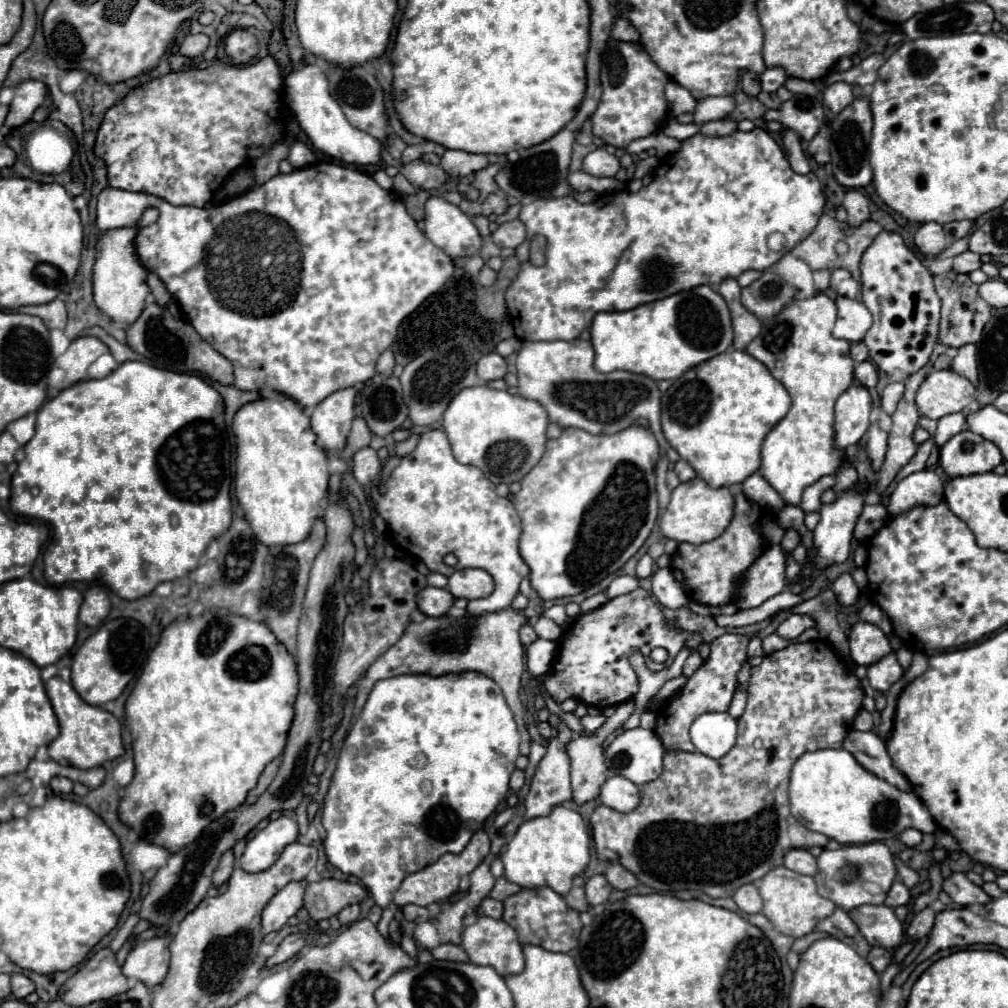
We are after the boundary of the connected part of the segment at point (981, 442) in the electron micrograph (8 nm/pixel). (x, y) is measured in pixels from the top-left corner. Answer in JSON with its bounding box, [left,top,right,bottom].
[940,430,1002,478]

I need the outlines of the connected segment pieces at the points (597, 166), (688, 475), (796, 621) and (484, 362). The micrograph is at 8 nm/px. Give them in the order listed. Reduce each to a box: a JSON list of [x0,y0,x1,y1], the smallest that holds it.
[[582,148,620,176],[674,460,696,482],[776,614,816,638],[476,352,506,382]]

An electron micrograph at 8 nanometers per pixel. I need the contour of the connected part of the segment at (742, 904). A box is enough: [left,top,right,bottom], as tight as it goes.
[734,884,762,914]

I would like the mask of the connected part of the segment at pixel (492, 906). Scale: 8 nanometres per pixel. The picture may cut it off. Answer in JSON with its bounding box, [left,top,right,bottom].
[480,898,504,918]

